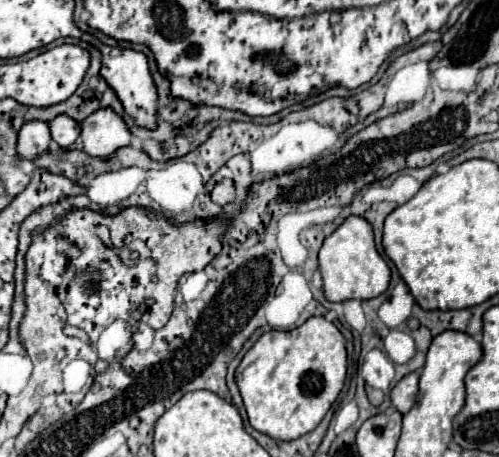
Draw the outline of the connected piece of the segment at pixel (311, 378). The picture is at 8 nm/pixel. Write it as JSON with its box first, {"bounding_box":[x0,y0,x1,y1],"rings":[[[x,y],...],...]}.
{"bounding_box":[236,316,348,440],"rings":[[[324,316],[308,318],[302,326],[288,332],[270,330],[262,334],[260,340],[252,346],[252,350],[246,352],[246,356],[242,358],[236,370],[236,382],[252,428],[274,440],[296,440],[312,432],[322,422],[334,400],[338,398],[346,380],[346,368],[348,368],[348,360],[346,360],[344,336]]]}

